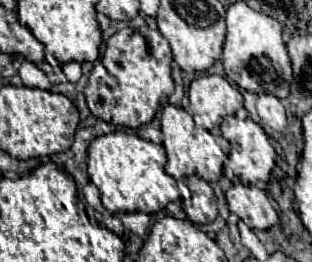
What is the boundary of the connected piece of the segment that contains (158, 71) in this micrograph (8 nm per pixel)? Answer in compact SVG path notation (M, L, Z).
M125 27L117 31L113 37L107 41L107 49L101 57L99 63L93 65L91 75L89 75L89 85L85 87L85 99L91 109L91 113L97 119L103 119L111 125L117 127L127 127L127 129L139 129L141 125L147 125L153 121L157 109L167 103L167 97L173 93L173 77L171 77L171 49L165 37L149 27Z

